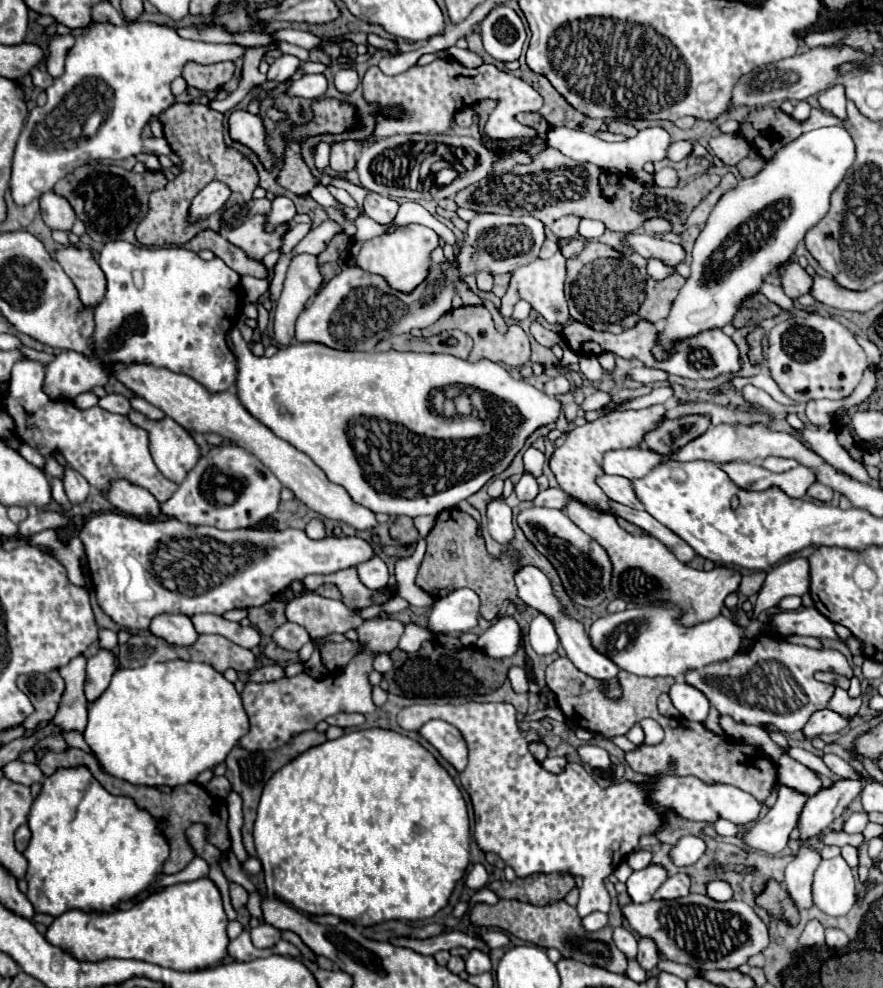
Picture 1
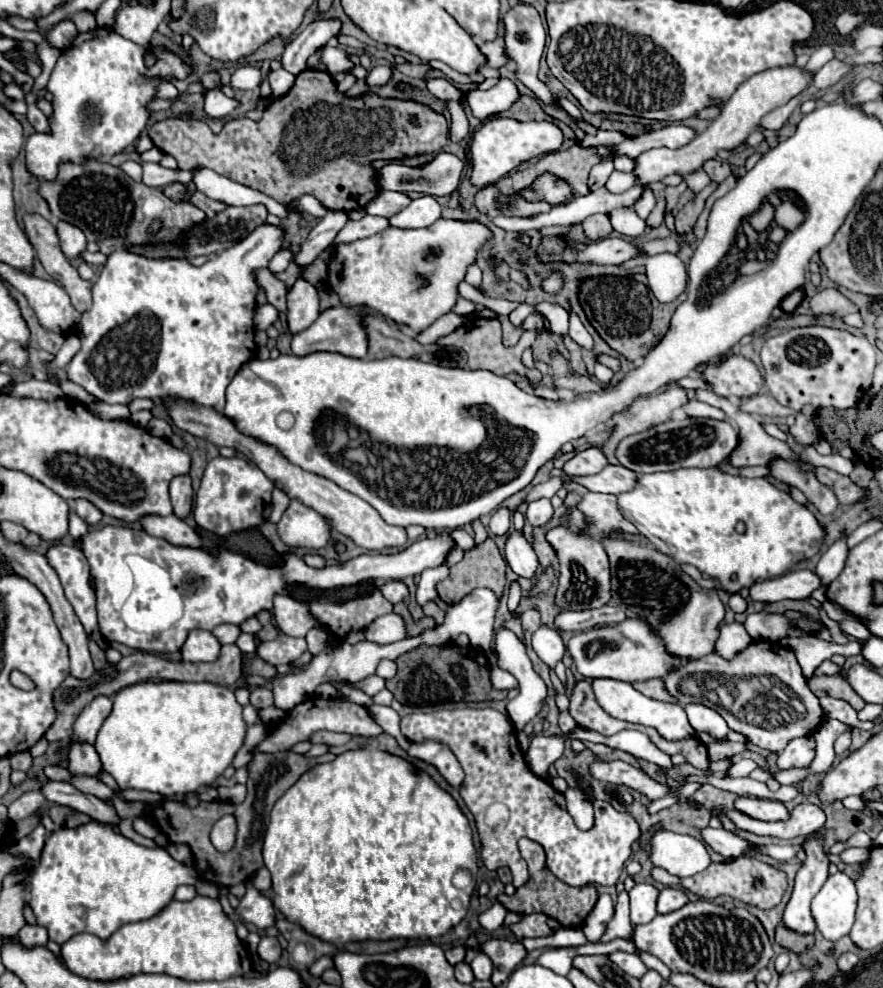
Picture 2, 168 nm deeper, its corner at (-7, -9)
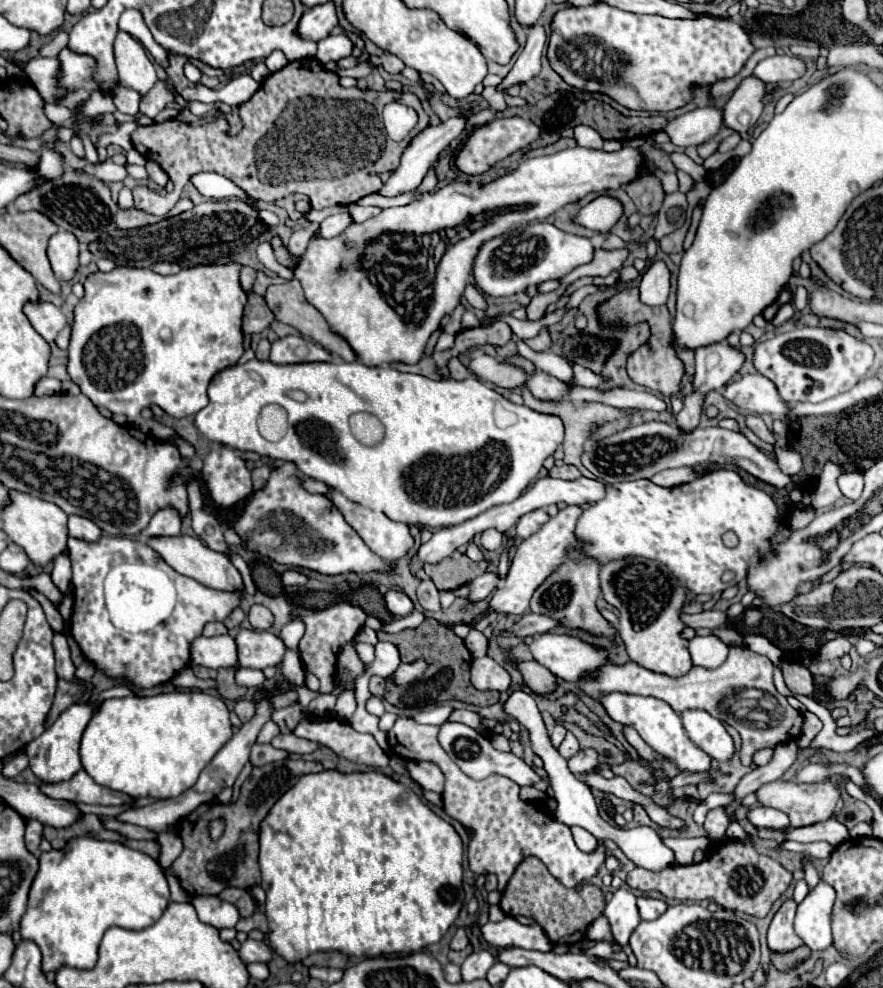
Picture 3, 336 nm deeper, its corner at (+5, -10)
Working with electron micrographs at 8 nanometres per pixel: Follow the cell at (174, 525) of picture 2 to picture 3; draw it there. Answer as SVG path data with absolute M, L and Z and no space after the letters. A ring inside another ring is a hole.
M175 536L175 538L149 538L147 544L179 574L189 576L193 580L197 580L199 584L213 588L213 590L223 590L223 592L245 592L243 586L243 578L239 574L239 570L231 564L231 560L221 554L211 550L209 546L205 546L199 538L193 536Z

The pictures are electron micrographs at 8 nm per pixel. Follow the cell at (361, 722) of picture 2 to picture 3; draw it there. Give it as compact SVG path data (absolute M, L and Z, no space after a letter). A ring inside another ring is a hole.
M307 718L297 726L295 736L313 740L319 746L327 746L337 756L343 756L363 766L383 768L389 764L389 758L379 748L375 738L371 734L355 732L347 722L339 722L339 720L317 722L315 718Z

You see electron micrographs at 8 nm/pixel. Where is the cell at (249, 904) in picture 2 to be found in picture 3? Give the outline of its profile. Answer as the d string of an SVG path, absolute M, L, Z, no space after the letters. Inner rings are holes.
M195 896L191 902L199 914L201 922L207 922L215 928L235 928L239 912L231 902L223 902L217 896Z

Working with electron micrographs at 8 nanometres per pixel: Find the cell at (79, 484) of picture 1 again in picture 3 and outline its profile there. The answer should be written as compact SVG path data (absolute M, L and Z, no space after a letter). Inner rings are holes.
M69 516L69 536L85 540L85 542L97 542L103 536L103 532L95 522L91 522L87 518Z

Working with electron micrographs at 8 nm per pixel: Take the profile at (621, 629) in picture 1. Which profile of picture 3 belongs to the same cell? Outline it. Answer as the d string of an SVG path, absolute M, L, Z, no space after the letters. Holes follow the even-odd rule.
M545 632L539 638L533 638L527 648L535 662L567 682L579 682L593 676L595 670L607 660L605 650L597 650L579 638L565 634Z

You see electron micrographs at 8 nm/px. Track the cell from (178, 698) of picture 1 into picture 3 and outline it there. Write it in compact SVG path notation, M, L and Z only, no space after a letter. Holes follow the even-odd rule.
M171 692L151 698L111 698L101 704L99 712L87 724L79 754L83 770L99 786L125 792L133 798L151 796L157 800L167 800L189 790L197 782L199 772L227 744L229 738L229 710L219 696L205 692Z

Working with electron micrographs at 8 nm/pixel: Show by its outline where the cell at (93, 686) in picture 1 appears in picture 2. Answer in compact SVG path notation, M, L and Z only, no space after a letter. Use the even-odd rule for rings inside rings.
M97 695L77 717L75 725L73 725L73 739L77 741L87 741L93 743L95 735L99 731L99 727L103 725L103 721L107 719L107 715L111 713L111 697L107 695Z

